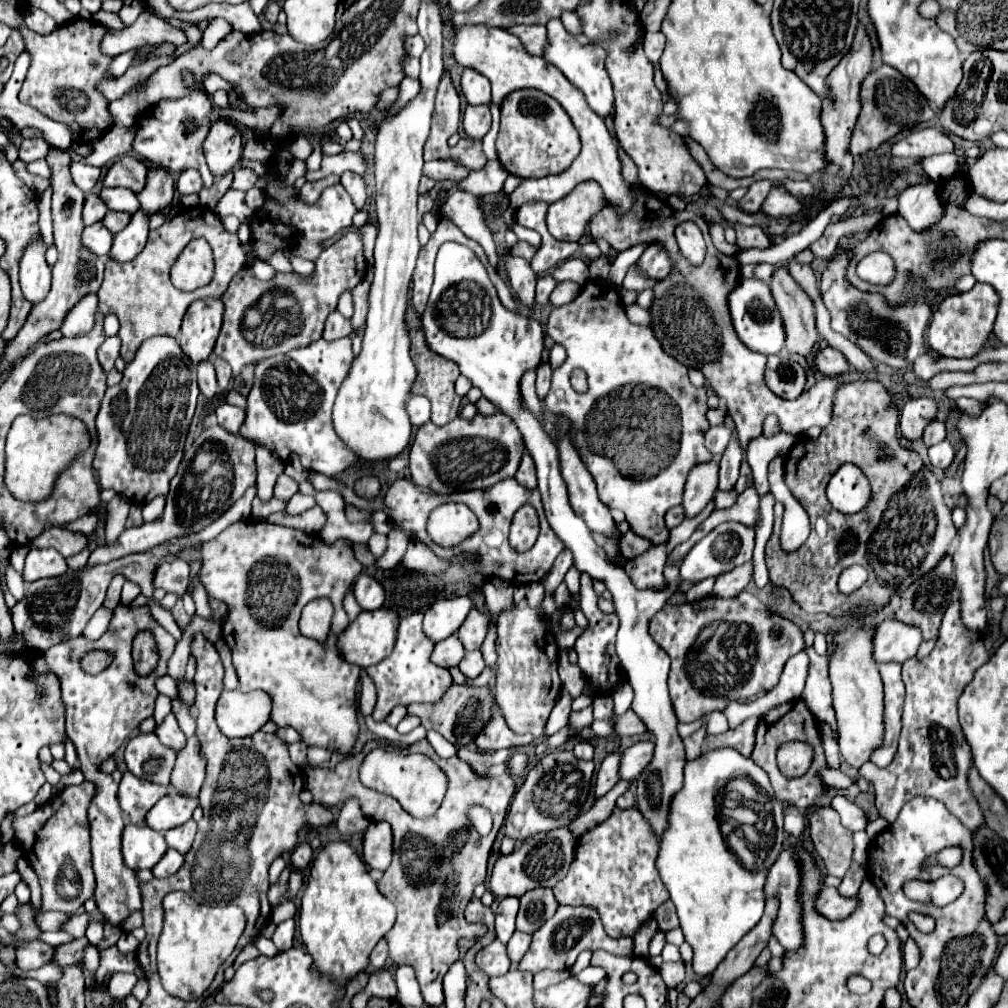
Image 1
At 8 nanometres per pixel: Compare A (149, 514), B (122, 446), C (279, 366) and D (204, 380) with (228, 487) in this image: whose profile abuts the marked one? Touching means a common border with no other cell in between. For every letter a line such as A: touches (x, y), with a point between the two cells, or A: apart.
A: touches (163, 507)
B: touches (174, 473)
C: touches (246, 438)
D: apart

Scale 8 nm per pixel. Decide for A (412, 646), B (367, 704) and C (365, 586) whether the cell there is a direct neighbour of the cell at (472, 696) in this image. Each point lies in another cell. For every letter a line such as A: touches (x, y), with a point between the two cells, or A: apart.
A: touches (431, 702)
B: apart
C: apart

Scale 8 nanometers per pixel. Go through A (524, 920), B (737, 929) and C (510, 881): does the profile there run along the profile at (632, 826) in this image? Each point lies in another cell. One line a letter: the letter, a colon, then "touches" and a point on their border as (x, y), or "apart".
A: touches (555, 897)
B: touches (658, 871)
C: touches (565, 875)

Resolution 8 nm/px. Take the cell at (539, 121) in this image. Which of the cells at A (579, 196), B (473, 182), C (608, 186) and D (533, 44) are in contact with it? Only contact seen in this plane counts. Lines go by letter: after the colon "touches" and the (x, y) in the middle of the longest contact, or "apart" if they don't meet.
A: apart
B: touches (503, 167)
C: touches (569, 118)
D: apart

